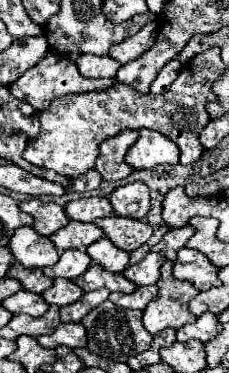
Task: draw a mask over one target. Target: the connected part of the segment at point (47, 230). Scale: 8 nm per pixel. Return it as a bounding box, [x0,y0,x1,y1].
[19,198,69,236]

